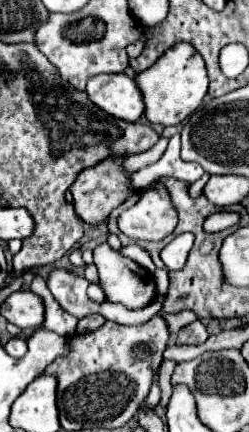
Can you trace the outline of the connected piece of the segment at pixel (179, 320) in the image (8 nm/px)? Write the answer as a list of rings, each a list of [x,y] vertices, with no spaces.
[[[183,311],[183,313],[177,313],[177,315],[161,315],[163,319],[167,319],[167,327],[171,327],[171,343],[175,341],[177,337],[177,331],[185,325],[189,325],[191,321],[197,319],[197,315],[193,311]]]

